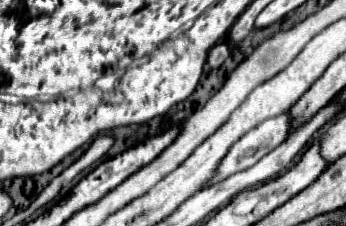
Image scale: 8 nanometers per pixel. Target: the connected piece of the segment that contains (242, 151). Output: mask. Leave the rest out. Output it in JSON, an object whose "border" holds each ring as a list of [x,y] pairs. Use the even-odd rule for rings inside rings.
{"border":[[[288,111],[286,115],[266,119],[232,145],[228,155],[220,161],[214,177],[206,181],[204,187],[216,185],[226,177],[256,165],[264,155],[268,155],[268,151],[272,151],[272,147],[278,147],[288,137],[286,133],[288,133]]]}

